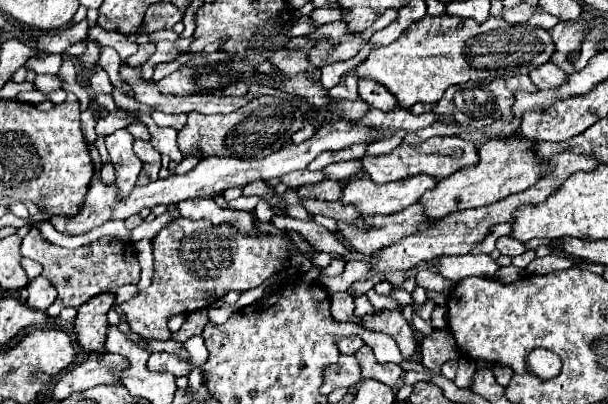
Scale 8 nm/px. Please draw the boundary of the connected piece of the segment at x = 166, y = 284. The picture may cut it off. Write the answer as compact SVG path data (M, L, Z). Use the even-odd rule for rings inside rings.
M177 217L153 243L153 281L133 299L121 303L121 311L131 325L131 331L145 339L169 339L167 319L171 315L189 315L211 307L227 291L247 291L259 287L265 279L277 275L283 263L291 257L289 239L281 235L247 235L233 225L213 225L207 219L193 221Z

